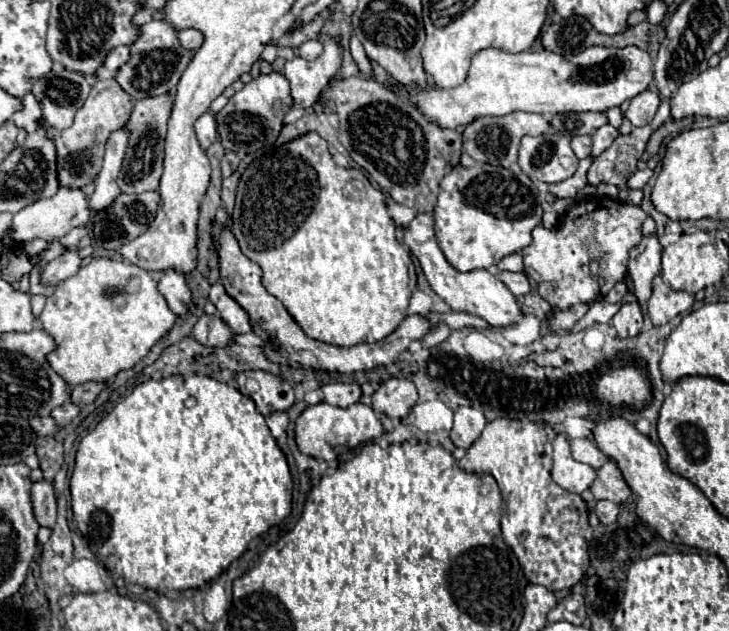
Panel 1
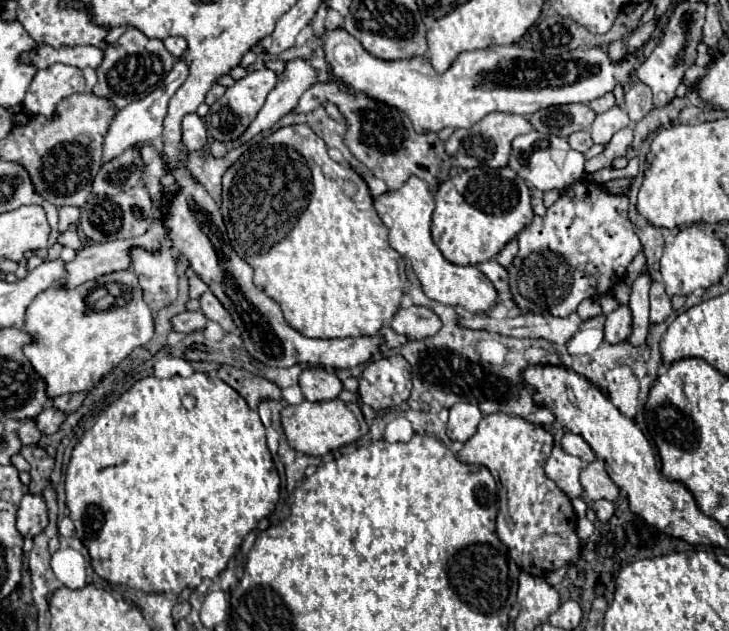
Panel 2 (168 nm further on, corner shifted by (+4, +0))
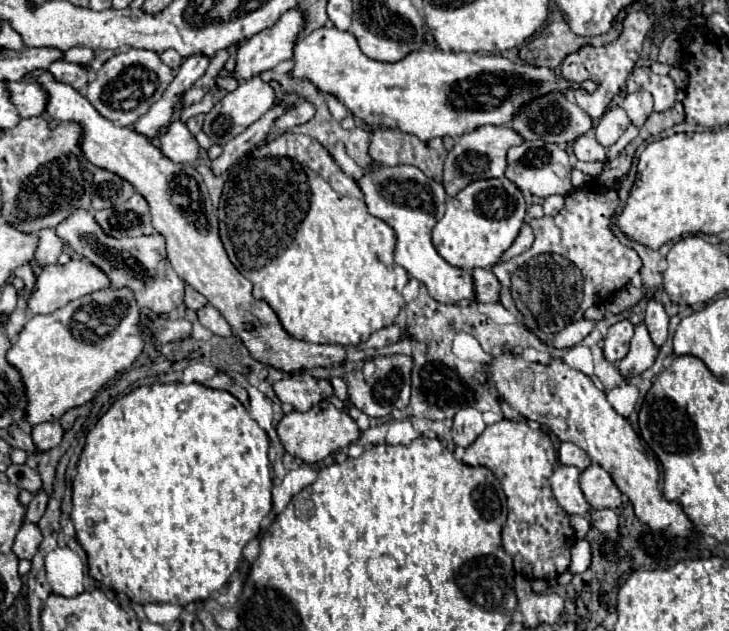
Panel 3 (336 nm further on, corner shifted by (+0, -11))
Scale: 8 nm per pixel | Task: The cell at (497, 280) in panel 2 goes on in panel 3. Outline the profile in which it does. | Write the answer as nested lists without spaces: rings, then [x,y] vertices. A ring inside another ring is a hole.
[[[475,268],[473,270],[473,282],[475,282],[477,302],[499,302],[501,284],[493,276],[491,268]]]

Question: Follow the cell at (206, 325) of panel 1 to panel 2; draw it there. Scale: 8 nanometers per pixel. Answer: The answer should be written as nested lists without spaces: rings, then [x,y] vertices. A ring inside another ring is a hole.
[[[183,311],[171,319],[171,325],[175,331],[181,333],[191,333],[195,329],[205,329],[205,315],[201,311]]]

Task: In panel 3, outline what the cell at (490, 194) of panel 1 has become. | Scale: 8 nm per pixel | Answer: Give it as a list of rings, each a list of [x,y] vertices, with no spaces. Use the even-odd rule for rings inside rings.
[[[477,180],[447,204],[445,216],[433,228],[433,244],[451,266],[463,270],[489,268],[497,264],[501,254],[515,242],[525,214],[525,198],[511,180]]]

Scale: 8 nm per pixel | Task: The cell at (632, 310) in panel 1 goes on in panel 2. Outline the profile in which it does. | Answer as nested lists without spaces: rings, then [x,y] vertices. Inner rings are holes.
[[[621,305],[619,309],[615,309],[613,313],[607,315],[605,341],[615,345],[621,341],[627,341],[629,335],[631,335],[631,309]]]

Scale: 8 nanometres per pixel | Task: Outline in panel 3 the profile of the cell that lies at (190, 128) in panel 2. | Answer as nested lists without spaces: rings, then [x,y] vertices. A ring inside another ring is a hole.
[[[181,120],[171,122],[167,132],[161,136],[161,150],[173,162],[183,162],[183,164],[193,164],[201,152],[195,136]]]

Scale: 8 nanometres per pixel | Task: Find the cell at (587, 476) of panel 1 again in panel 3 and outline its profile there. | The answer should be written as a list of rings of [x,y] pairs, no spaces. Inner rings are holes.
[[[559,464],[553,472],[553,476],[549,478],[549,484],[551,484],[551,490],[553,490],[557,502],[569,514],[587,514],[589,512],[589,504],[579,488],[579,474],[581,474],[579,468]]]

